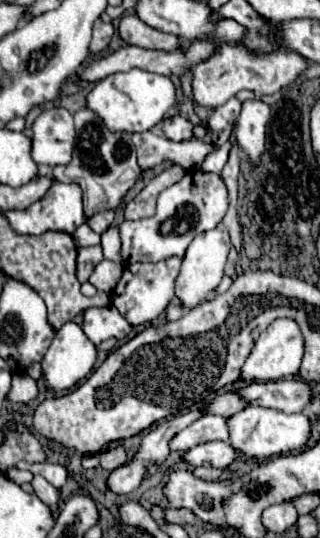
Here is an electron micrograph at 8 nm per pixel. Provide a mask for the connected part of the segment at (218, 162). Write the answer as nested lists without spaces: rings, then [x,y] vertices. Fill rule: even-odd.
[[[224,144],[216,152],[208,154],[208,158],[202,162],[202,170],[204,172],[218,172],[220,174],[222,168],[224,168],[224,164],[226,164],[226,160],[228,160],[228,150],[230,150],[230,146]]]

